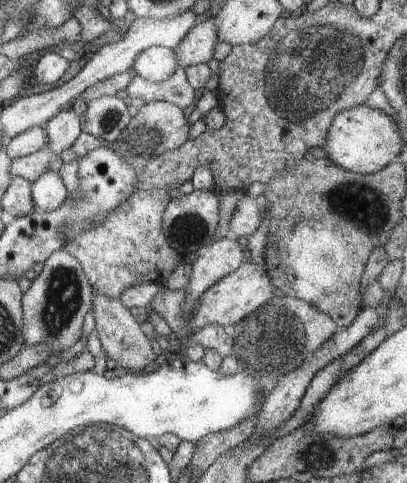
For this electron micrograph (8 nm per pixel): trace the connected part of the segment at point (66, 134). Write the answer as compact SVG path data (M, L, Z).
M72 107L59 111L44 126L49 135L48 150L58 155L70 150L76 138L83 132L82 118Z

